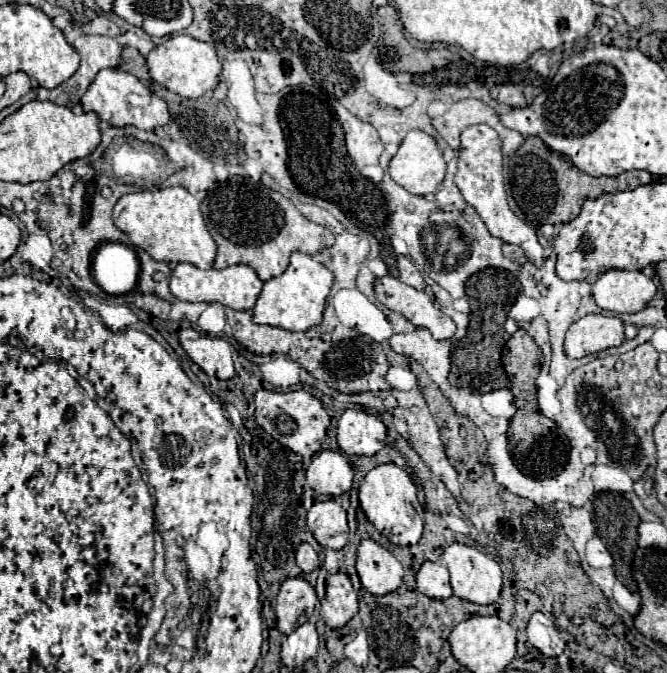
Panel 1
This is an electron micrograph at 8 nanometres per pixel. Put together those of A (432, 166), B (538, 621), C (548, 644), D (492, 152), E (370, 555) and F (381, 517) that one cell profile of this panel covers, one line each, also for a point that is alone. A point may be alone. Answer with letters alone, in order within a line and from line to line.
A
B C
D
E
F

